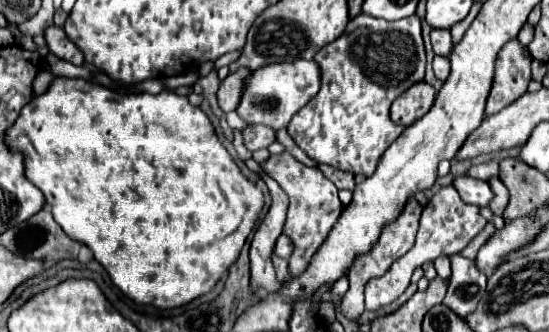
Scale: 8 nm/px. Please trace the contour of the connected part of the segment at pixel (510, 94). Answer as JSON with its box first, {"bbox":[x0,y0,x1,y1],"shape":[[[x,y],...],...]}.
{"bbox":[486,38,530,116],"shape":[[[518,38],[510,40],[496,58],[496,70],[494,70],[494,82],[492,90],[488,94],[486,102],[486,116],[492,116],[500,112],[504,106],[512,104],[516,98],[520,98],[530,78],[530,50],[528,46],[520,44]]]}

